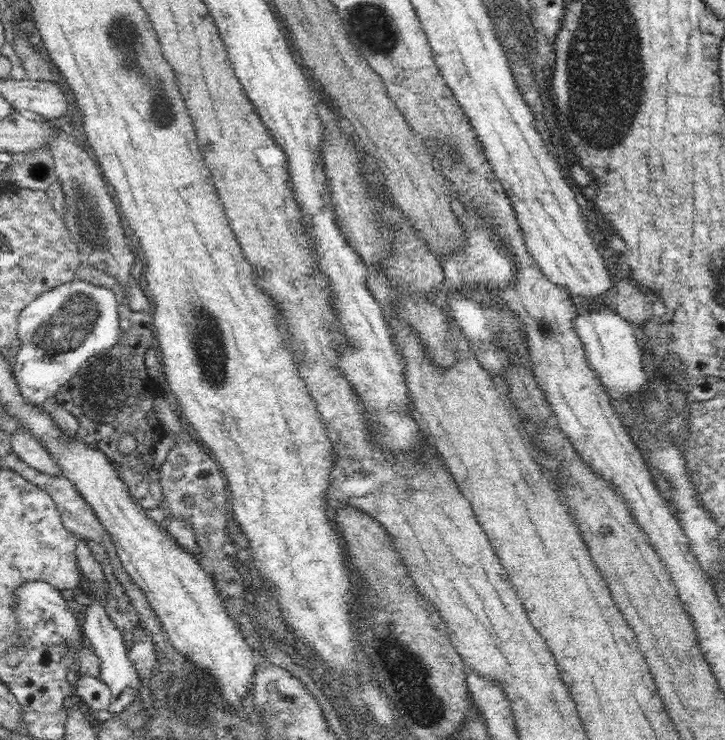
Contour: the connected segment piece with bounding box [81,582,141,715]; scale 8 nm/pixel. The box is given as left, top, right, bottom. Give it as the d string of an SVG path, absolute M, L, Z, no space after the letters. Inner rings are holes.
M90 584L83 586L86 595L90 598L88 608L82 619L83 632L88 636L94 651L101 661L101 674L99 679L104 681L112 695L109 711L113 714L121 713L133 700L135 694L140 692L141 678L134 668L134 664L128 659L127 646L124 644L122 633L114 626L105 610L103 596L97 596Z

